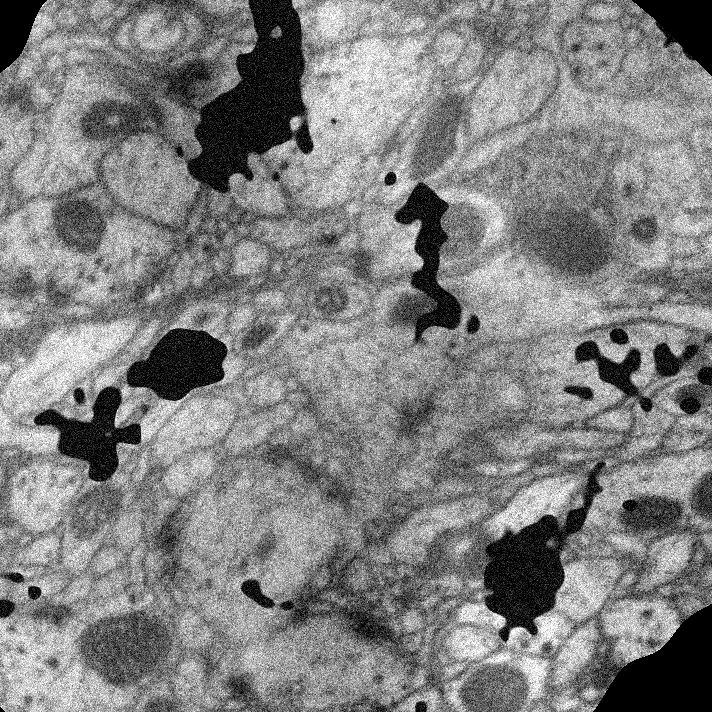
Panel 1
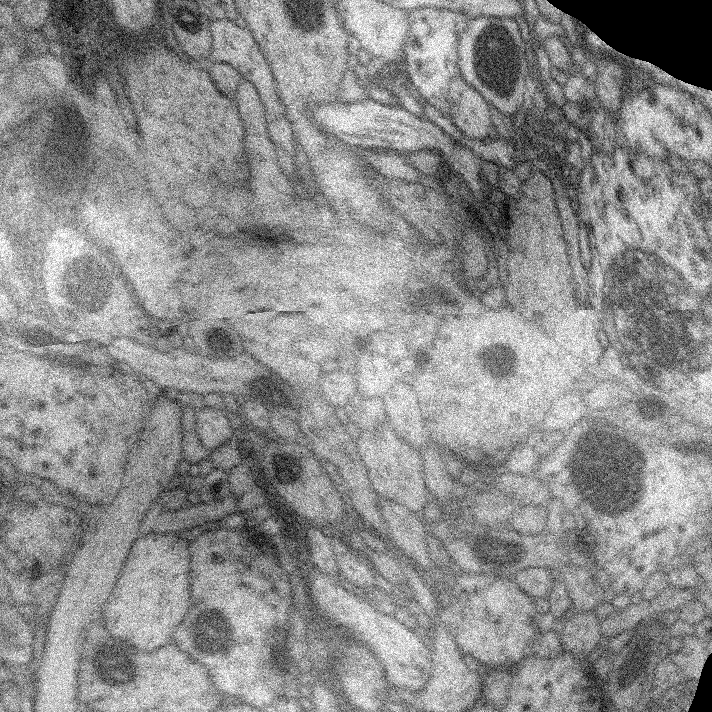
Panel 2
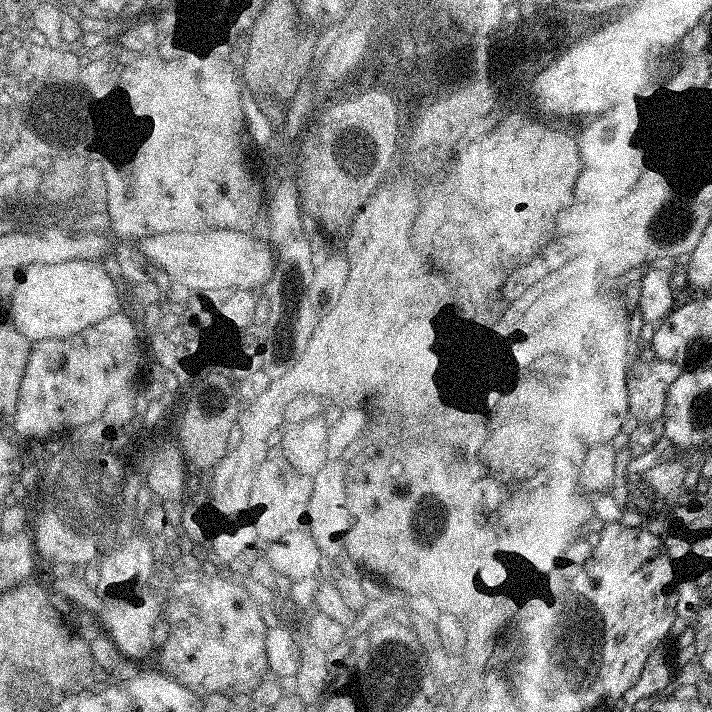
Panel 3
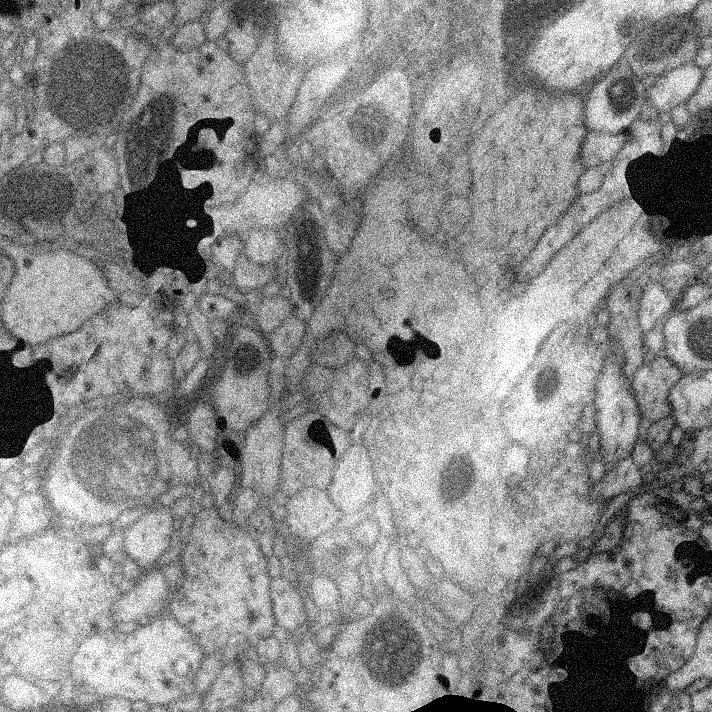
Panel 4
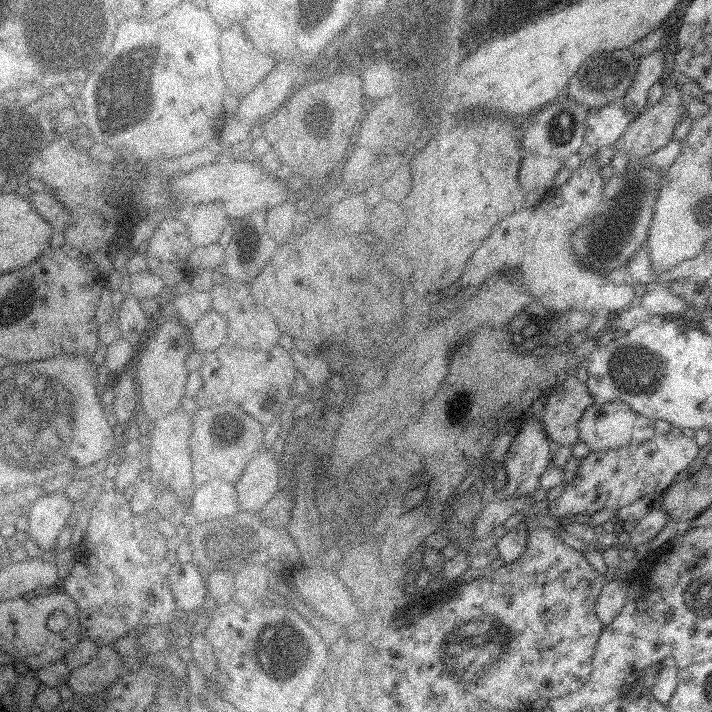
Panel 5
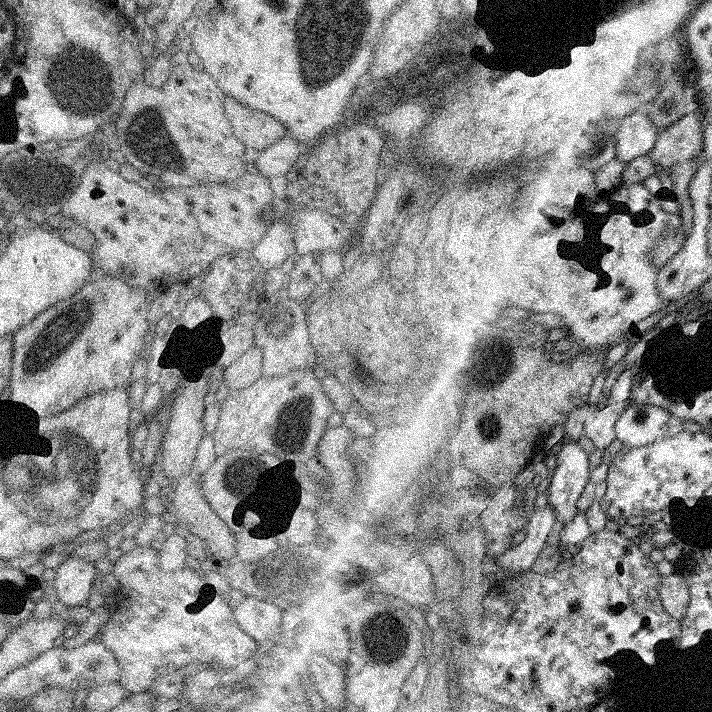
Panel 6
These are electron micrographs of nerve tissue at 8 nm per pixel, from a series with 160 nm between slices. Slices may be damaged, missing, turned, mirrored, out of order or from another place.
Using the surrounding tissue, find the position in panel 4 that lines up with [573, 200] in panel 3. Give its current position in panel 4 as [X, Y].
[583, 160]

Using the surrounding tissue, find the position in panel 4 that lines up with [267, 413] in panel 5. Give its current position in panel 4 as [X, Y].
[354, 425]

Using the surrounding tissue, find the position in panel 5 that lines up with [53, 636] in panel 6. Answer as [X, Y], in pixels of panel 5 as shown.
[23, 592]

